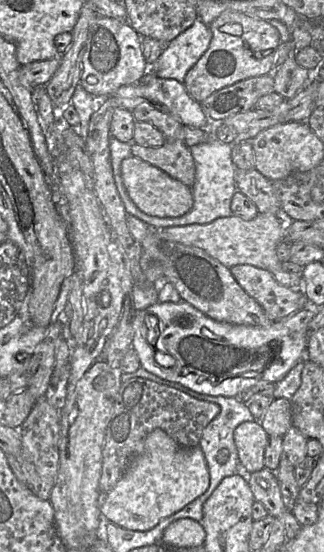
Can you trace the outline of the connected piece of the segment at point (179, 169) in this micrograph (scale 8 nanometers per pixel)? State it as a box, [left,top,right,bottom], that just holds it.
[131,104,196,188]

